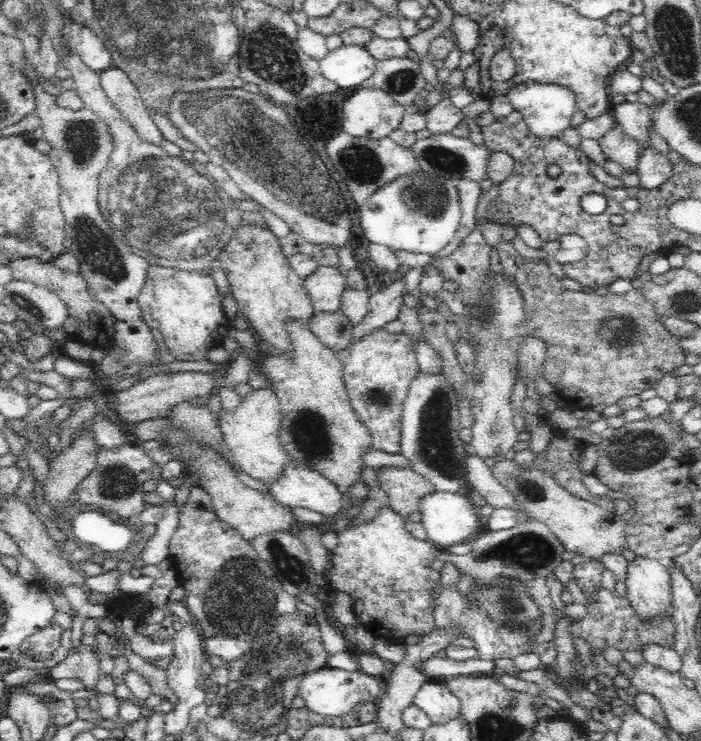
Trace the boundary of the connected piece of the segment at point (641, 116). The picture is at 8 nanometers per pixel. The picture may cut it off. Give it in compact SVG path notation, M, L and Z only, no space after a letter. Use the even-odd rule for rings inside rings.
M627 102L613 105L614 118L622 126L629 138L636 140L642 148L651 144L652 108L640 102Z

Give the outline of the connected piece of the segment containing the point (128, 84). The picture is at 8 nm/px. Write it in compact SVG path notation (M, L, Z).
M112 66L106 69L105 73L99 74L99 78L109 101L134 128L137 136L143 142L150 142L162 148L163 134L146 112L137 87L124 71Z

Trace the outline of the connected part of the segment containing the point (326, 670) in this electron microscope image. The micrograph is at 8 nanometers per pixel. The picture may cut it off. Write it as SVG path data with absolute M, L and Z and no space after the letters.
M330 665L308 674L302 674L300 684L298 684L299 696L306 702L306 707L316 714L328 718L351 714L359 705L371 701L378 704L379 698L384 692L383 688L384 679L376 677L374 674L366 674L360 668L352 672Z

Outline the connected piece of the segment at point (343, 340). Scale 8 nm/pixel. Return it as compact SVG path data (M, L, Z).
M341 310L313 314L308 325L314 336L330 350L339 351L350 345L353 326Z

